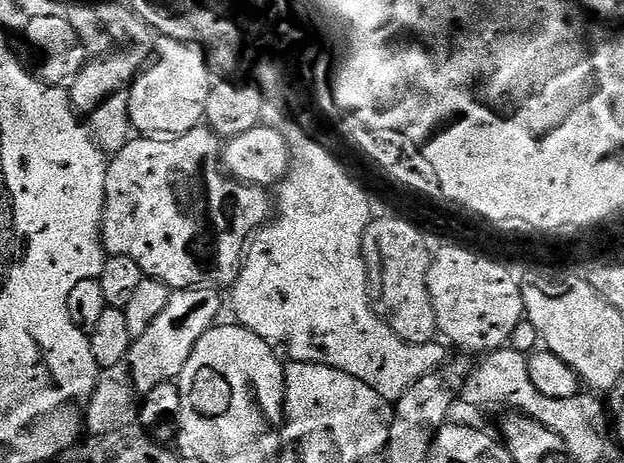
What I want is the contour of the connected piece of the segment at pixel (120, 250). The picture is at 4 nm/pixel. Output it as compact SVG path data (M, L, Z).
M200 126L189 130L180 136L170 138L131 138L127 144L110 157L107 173L105 174L105 202L103 203L103 226L101 239L107 256L124 256L133 258L137 266L141 266L144 277L165 282L172 290L180 288L201 288L204 286L218 286L227 290L234 285L235 279L239 277L239 271L243 269L243 257L249 241L255 233L272 219L273 200L268 189L255 188L252 184L242 184L240 180L232 180L223 171L223 145L224 141L213 129Z

